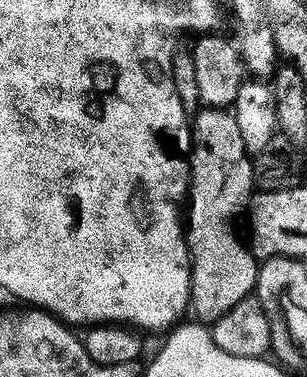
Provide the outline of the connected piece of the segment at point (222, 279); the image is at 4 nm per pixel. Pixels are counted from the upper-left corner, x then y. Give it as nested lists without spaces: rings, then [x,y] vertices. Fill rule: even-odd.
[[[202,108],[196,114],[197,122],[191,125],[191,146],[193,145],[193,207],[191,213],[187,215],[193,223],[191,225],[191,260],[193,263],[193,274],[191,275],[191,295],[189,296],[189,304],[191,313],[200,324],[211,327],[219,319],[223,319],[223,315],[227,315],[227,311],[235,311],[235,307],[239,303],[243,303],[248,297],[254,296],[257,292],[257,276],[261,274],[261,265],[259,259],[253,253],[253,247],[250,238],[247,236],[247,218],[251,213],[251,206],[255,201],[255,161],[250,156],[247,144],[244,143],[242,132],[239,131],[239,124],[236,122],[236,115],[228,108]]]

